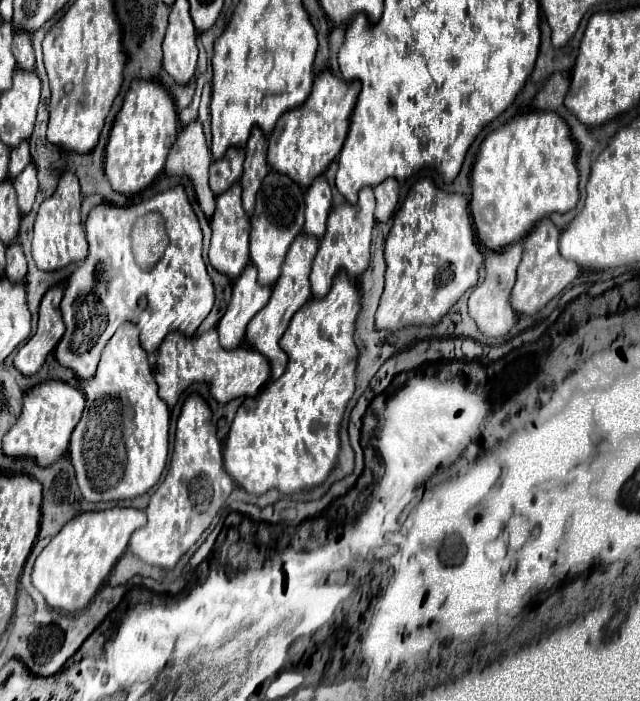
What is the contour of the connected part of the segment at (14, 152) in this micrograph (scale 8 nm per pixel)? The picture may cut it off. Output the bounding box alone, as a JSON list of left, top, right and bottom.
[9,141,31,179]

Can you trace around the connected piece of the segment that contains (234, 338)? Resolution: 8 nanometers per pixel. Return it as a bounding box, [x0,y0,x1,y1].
[217,263,271,349]

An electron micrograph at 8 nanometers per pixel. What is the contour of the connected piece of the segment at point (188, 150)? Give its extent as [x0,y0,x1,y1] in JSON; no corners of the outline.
[165,119,215,219]

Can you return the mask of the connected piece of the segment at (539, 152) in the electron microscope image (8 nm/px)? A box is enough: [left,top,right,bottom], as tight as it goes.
[471,111,579,249]

